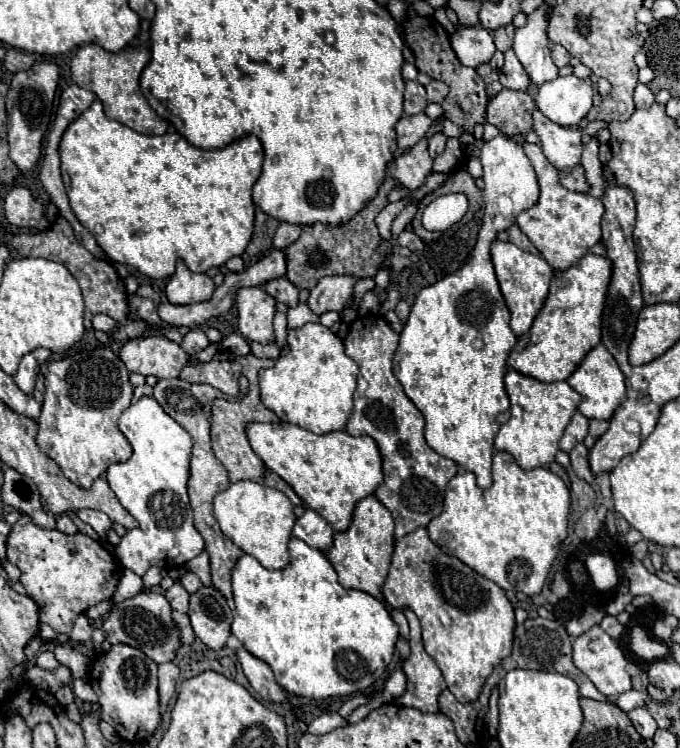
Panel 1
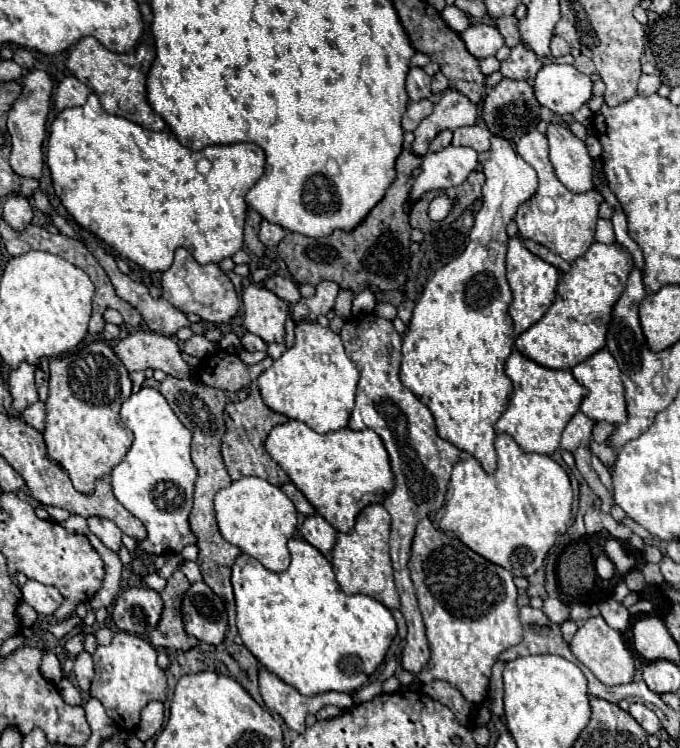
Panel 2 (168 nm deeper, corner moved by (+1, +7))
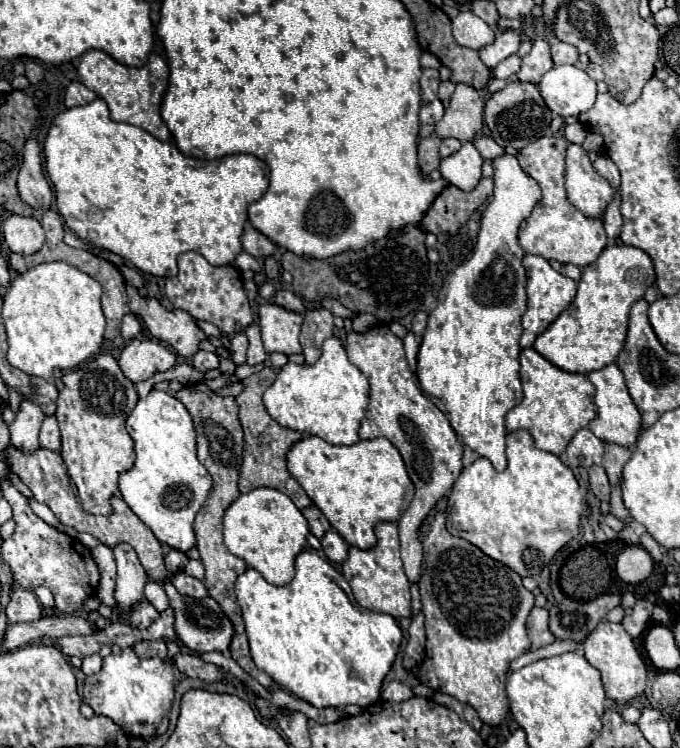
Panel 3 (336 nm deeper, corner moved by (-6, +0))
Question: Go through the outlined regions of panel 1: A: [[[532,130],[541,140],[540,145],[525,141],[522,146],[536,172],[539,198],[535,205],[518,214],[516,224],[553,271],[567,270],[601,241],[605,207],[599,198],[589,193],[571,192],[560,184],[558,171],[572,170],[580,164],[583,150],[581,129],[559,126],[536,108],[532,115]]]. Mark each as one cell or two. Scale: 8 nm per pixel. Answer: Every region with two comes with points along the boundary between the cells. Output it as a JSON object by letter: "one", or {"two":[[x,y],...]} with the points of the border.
{"A":{"two":[[540,145],[542,153],[557,171]]}}

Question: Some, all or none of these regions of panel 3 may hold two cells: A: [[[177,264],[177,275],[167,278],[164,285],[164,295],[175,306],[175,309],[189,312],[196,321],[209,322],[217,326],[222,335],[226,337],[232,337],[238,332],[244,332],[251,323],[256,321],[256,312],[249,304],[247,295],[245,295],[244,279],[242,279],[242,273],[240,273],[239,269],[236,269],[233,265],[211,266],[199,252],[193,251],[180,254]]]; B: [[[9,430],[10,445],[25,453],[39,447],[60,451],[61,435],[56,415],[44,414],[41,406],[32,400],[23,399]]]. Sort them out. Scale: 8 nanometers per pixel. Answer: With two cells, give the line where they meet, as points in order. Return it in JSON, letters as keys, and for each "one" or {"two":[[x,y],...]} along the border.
{"A":"one","B":{"two":[[46,415],[39,426],[37,436],[40,446]]}}

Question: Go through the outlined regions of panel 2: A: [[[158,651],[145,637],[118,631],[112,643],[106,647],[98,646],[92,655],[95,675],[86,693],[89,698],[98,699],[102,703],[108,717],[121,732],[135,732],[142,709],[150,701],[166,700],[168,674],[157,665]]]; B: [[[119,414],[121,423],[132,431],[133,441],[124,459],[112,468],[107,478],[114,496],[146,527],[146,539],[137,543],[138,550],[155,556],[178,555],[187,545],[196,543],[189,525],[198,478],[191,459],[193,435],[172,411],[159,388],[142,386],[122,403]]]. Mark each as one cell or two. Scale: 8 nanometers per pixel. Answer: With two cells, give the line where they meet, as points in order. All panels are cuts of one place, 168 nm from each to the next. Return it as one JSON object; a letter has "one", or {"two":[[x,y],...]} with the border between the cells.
{"A":"one","B":"one"}

